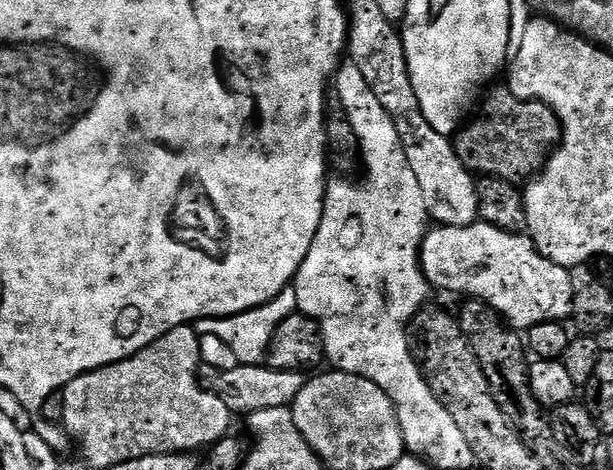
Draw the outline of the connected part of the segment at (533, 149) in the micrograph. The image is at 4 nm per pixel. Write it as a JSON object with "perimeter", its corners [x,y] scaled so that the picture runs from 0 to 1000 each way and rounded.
{"perimeter":[[[829,187],[803,191],[790,202],[777,240],[746,279],[737,296],[739,313],[749,340],[755,340],[773,372],[838,391],[861,389],[863,381],[883,368],[889,345],[914,306],[915,257],[892,221],[842,209]]]}

